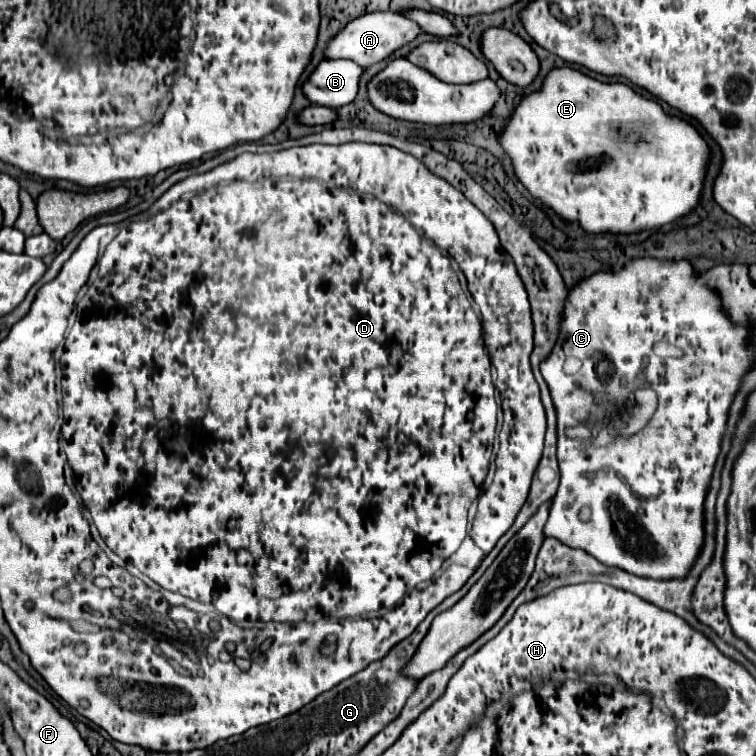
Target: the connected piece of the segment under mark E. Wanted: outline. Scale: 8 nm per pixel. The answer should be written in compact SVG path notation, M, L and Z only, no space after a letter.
M554 68L542 90L520 102L498 140L530 194L554 208L564 220L578 220L588 232L630 234L660 228L686 216L700 200L710 158L698 130L678 116L666 116L656 100L638 96L626 84L604 84L572 68Z

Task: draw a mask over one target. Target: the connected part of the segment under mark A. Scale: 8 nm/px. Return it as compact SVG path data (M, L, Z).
M368 12L352 20L344 30L338 32L338 36L326 48L326 58L350 58L366 68L370 64L386 60L390 54L410 44L420 32L422 28L400 12Z

